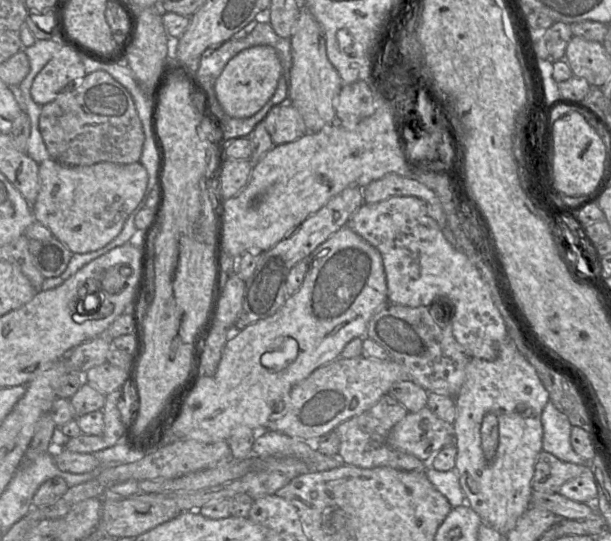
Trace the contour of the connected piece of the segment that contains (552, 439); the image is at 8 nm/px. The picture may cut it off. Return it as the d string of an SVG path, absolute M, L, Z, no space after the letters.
M550 401L542 411L541 423L543 428L543 451L569 463L587 464L589 462L574 451L570 442L572 425L568 418Z

